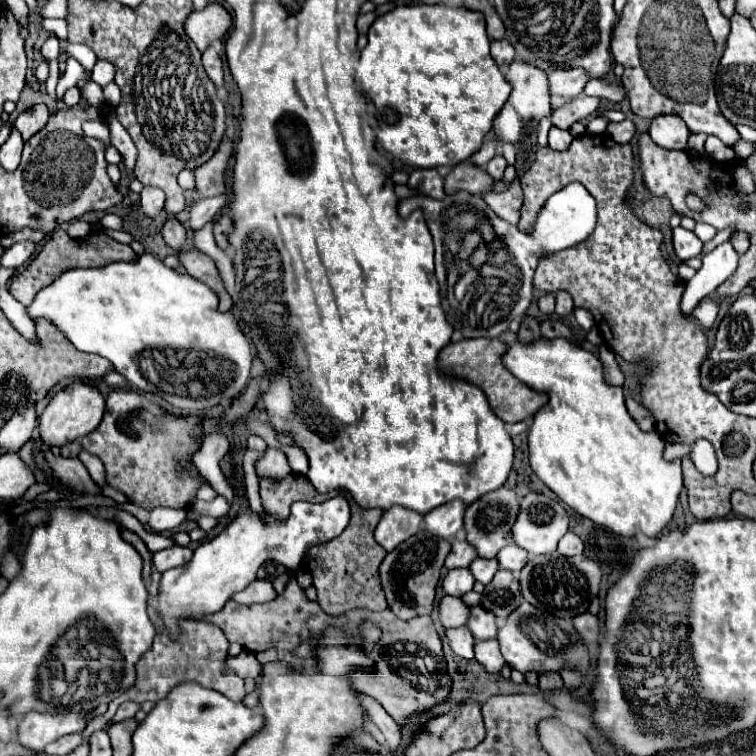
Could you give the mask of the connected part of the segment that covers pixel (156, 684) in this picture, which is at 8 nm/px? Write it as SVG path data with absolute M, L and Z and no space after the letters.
M182 621L182 637L178 641L172 641L166 637L166 633L156 635L152 649L146 651L140 661L136 663L136 683L118 697L118 701L160 701L168 695L168 691L184 681L196 681L208 689L214 689L222 695L226 695L232 701L240 701L244 693L244 681L232 673L226 667L226 655L228 655L228 639L224 637L222 629L218 629L210 621Z

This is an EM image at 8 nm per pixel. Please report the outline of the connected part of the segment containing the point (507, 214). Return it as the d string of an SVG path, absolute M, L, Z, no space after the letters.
M514 179L514 183L510 185L508 191L502 193L486 193L484 201L492 207L492 211L502 217L504 221L516 225L520 219L520 207L522 207L522 187L520 181Z

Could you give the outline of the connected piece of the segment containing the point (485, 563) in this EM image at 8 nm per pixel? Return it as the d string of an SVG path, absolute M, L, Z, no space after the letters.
M478 557L478 559L472 561L470 571L474 573L476 581L480 581L482 585L488 585L488 583L492 581L492 577L496 575L498 567L500 567L500 565L498 565L496 559L482 559L482 557Z

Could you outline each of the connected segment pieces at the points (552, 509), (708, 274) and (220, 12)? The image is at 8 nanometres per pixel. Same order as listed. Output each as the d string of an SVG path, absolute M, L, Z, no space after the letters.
M540 493L522 497L520 515L512 527L514 543L530 553L530 557L554 553L560 537L568 531L570 517L556 501Z
M726 241L706 253L702 257L702 269L686 283L686 291L682 295L682 313L688 315L700 299L708 297L716 291L720 283L724 283L738 267L738 253L734 251L732 243Z
M208 3L202 11L192 11L184 23L188 37L204 51L214 39L222 39L232 25L230 13L220 3Z

